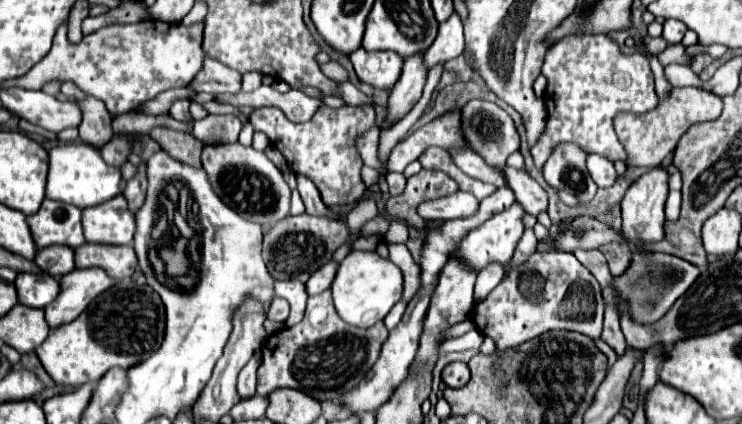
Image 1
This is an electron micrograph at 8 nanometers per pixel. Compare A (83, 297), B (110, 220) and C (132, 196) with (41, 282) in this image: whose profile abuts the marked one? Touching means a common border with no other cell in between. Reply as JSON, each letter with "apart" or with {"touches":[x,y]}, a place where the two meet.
{"A":{"touches":[57,296]},"B":"apart","C":"apart"}

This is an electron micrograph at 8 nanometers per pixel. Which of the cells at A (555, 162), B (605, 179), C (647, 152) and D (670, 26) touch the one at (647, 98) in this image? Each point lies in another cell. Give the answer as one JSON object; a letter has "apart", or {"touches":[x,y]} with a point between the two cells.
{"A":{"touches":[563,142]},"B":{"touches":[602,156]},"C":{"touches":[615,130]},"D":"apart"}

